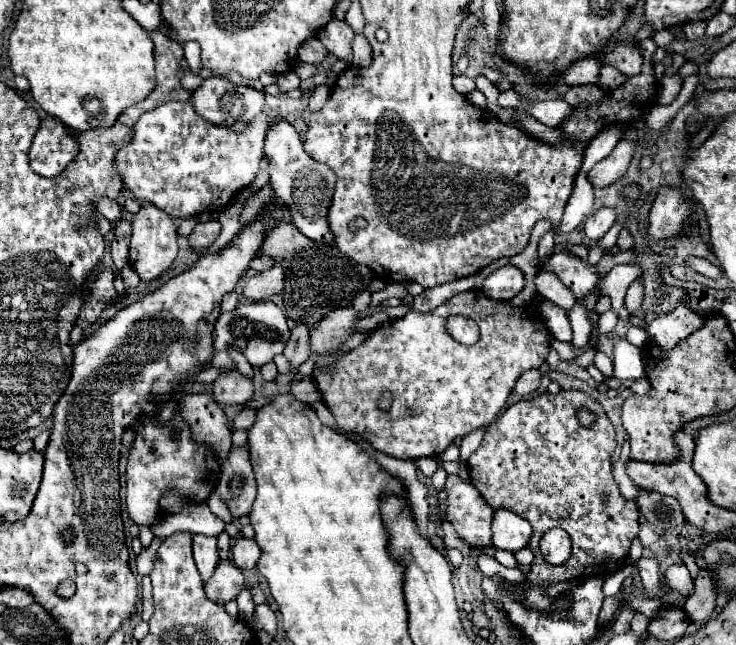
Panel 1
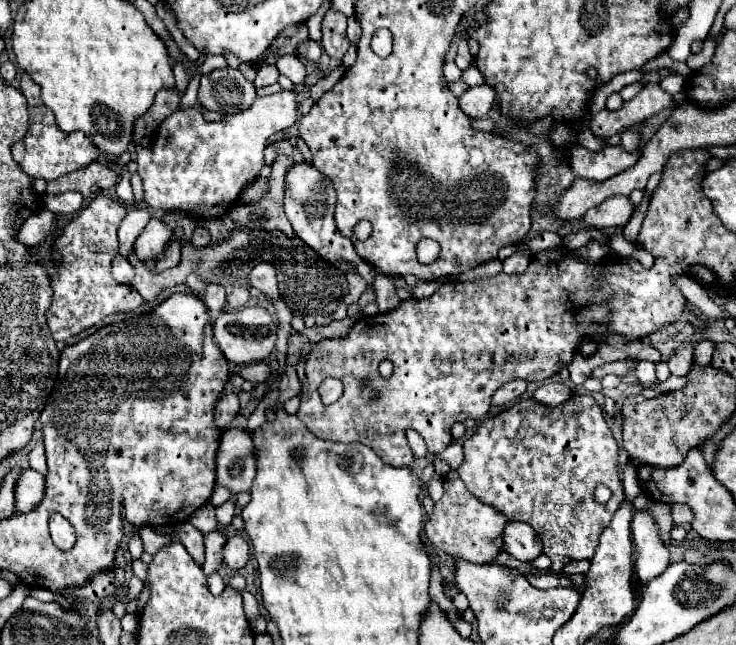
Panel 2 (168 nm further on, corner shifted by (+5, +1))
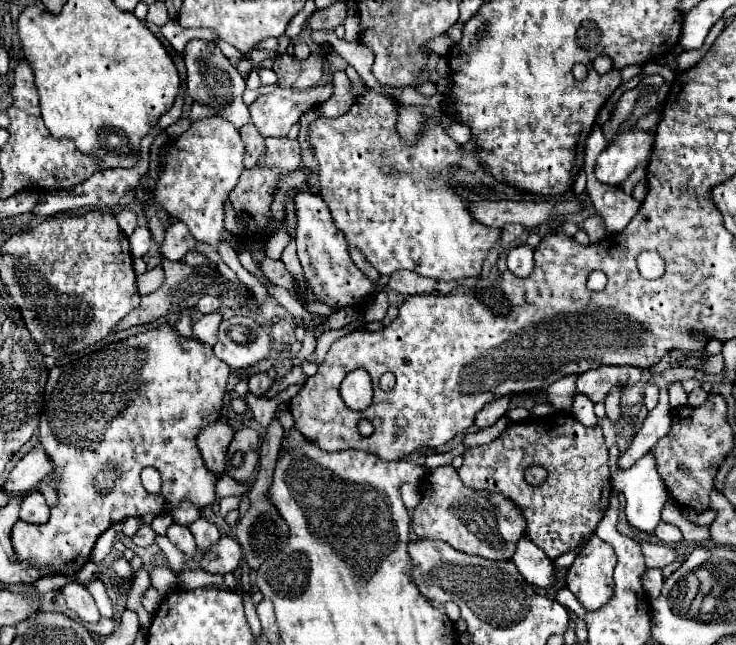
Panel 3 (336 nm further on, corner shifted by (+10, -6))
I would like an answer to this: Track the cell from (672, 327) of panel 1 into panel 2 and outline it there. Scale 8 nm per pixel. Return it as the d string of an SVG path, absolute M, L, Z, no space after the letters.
M685 342L681 350L671 354L669 370L673 376L687 376L691 372L691 366L693 366L693 344Z

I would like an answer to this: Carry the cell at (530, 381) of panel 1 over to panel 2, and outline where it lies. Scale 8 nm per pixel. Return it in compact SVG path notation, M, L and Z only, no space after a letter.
M525 380L507 382L505 386L501 386L501 388L493 394L493 398L491 398L491 408L495 408L495 406L507 406L509 402L521 398L521 396L525 394L525 388L527 388Z

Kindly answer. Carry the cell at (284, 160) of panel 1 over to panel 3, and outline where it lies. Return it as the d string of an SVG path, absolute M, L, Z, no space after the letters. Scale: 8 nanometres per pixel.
M298 191L294 195L294 207L296 207L298 257L312 293L318 297L318 301L338 309L362 305L362 299L374 293L376 285L368 277L364 277L362 271L352 263L348 243L344 235L334 227L330 209L324 203L324 199L310 191Z

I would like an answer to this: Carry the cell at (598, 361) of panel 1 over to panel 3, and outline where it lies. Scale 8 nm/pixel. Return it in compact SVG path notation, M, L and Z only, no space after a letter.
M614 385L606 399L604 399L604 405L606 405L606 415L616 423L620 417L622 417L622 409L620 409L620 397L622 397L622 391L620 391L620 385Z

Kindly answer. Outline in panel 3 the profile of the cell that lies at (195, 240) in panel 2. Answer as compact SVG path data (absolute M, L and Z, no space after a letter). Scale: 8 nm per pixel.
M174 223L166 231L166 239L164 245L160 247L160 253L170 261L180 261L194 247L196 247L196 239L190 235L188 227L184 223Z

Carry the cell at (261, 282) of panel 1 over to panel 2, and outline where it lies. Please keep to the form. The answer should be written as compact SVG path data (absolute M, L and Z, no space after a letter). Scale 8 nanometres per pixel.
M237 286L237 288L233 288L233 290L229 292L225 306L227 306L227 308L233 308L233 310L239 310L241 306L247 304L247 300L249 300L249 292L247 292L247 288Z

